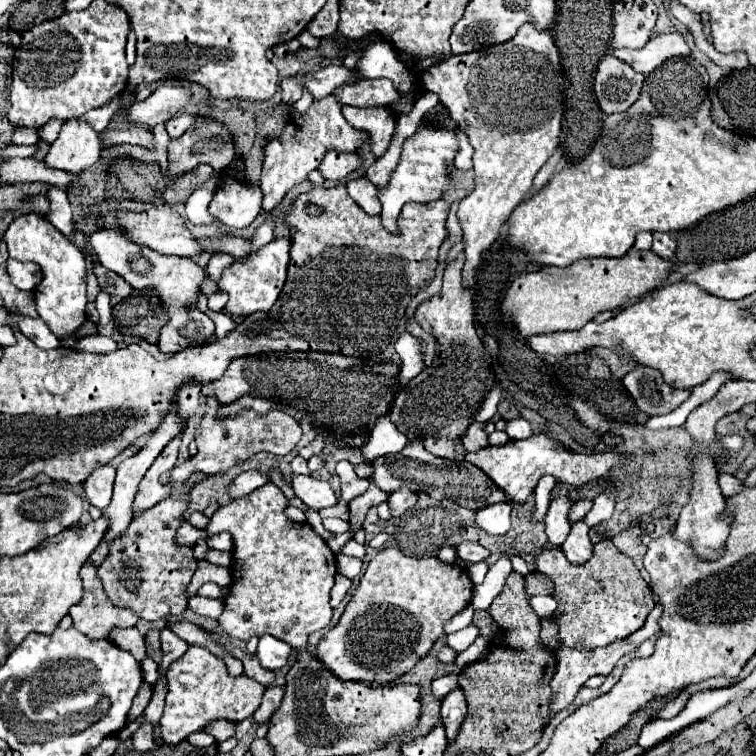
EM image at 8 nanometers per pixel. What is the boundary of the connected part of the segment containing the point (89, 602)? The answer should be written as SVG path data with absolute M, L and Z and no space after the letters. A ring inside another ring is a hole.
M86 562L82 566L84 596L70 608L72 626L86 634L90 640L110 640L112 628L132 628L138 624L140 616L126 608L116 608L102 588L96 574L96 566Z

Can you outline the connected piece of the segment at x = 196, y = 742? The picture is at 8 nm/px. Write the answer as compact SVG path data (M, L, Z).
M206 732L192 733L190 738L187 738L187 741L195 747L197 746L198 748L206 748L212 743L216 742L216 740Z

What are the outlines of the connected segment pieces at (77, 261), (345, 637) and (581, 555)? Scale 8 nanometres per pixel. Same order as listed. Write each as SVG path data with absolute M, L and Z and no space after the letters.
M24 214L16 218L6 230L6 244L10 244L10 256L32 258L44 272L44 280L34 290L34 302L38 316L48 324L54 336L72 336L86 320L86 262L82 252L66 240L46 218L38 214Z
M398 548L380 550L368 564L352 600L348 602L340 622L328 630L318 646L316 658L340 680L380 682L386 684L408 672L420 658L428 654L438 636L444 634L444 624L470 604L472 582L466 570L458 564L446 564L438 558L410 558Z
M582 520L572 524L572 532L564 542L564 554L572 564L582 564L592 554L592 542L589 537L590 528Z

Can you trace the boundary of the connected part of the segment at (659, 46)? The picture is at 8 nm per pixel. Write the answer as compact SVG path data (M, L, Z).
M670 32L650 38L644 48L616 48L612 50L612 54L634 66L634 70L640 70L640 74L650 74L672 56L688 56L690 48L680 32Z

